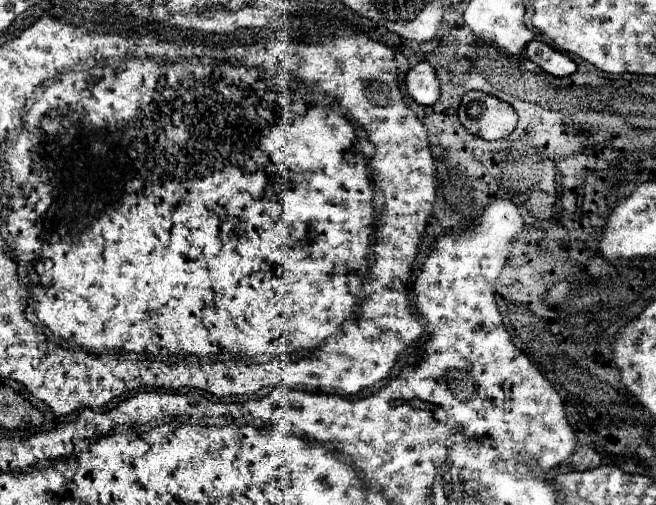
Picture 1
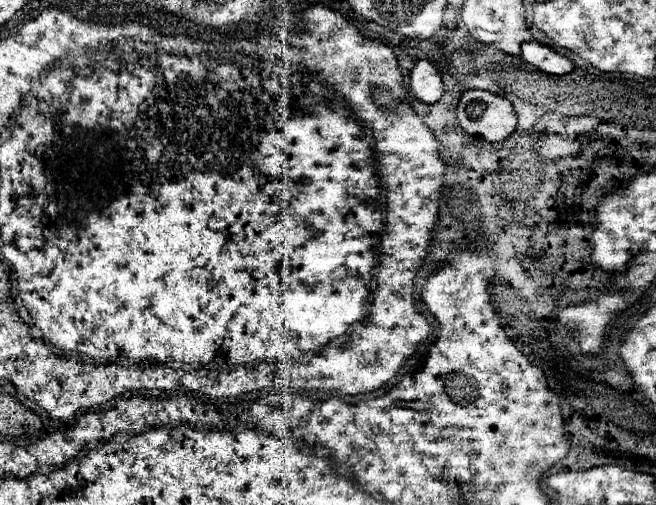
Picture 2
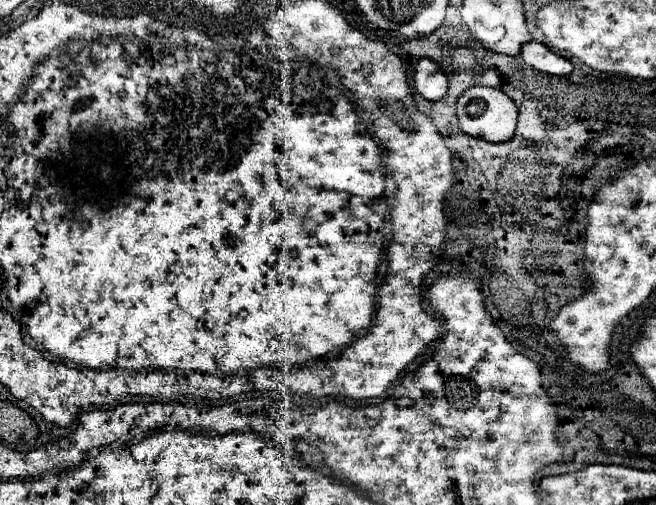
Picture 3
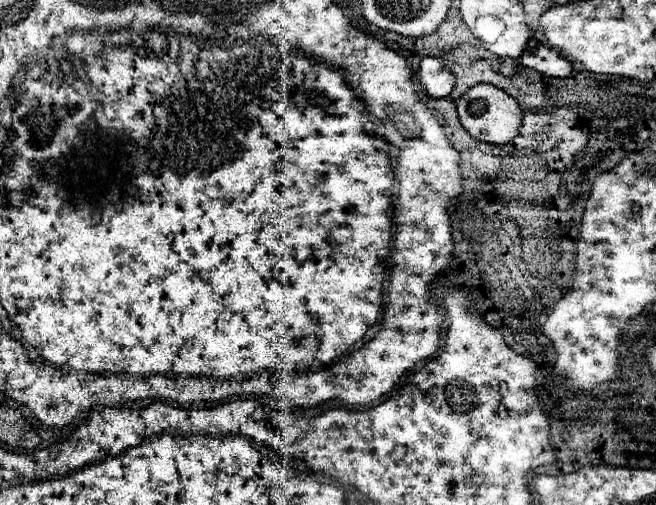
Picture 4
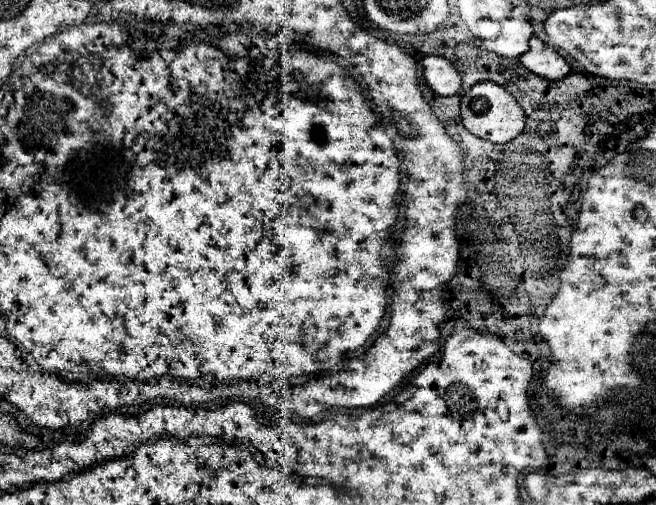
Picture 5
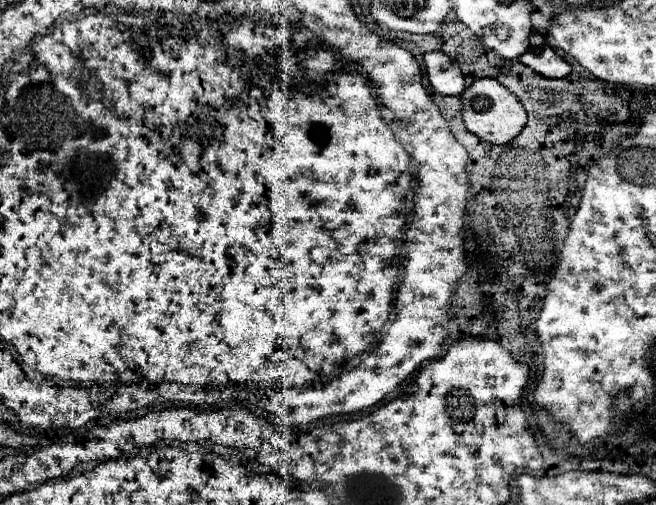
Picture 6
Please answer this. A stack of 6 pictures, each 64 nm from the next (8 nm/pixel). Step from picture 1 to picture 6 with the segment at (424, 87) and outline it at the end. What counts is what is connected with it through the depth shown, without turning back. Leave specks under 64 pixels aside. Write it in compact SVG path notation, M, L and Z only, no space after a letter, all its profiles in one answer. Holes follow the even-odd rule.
M428 52L424 56L426 74L432 88L442 96L458 96L464 92L464 76L456 62L452 62L444 52Z

